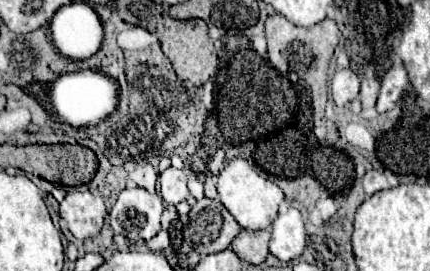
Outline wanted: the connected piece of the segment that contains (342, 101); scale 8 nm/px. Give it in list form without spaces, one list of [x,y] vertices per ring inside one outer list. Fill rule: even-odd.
[[[353,69],[337,71],[331,81],[331,91],[333,91],[335,103],[341,107],[349,105],[353,99],[359,97],[359,85],[361,85],[361,79]]]

